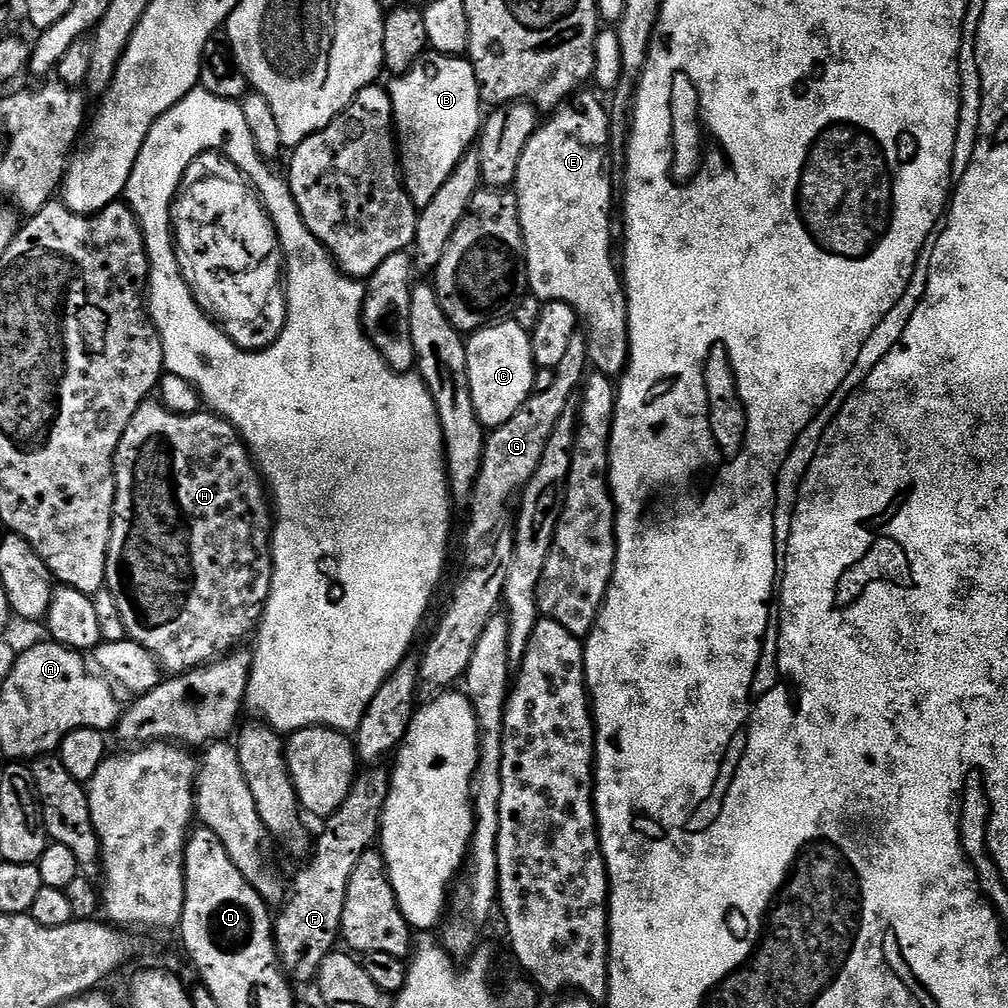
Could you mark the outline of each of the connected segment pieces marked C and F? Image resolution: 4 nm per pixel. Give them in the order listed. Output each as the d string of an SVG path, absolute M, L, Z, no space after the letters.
M511 318L487 324L467 337L466 370L470 398L478 422L485 430L502 426L502 422L510 422L510 418L518 414L518 406L522 406L533 393L536 369L529 329L518 326Z
M384 766L365 767L356 776L352 782L350 794L346 794L346 802L342 802L342 806L338 806L336 813L323 821L324 829L321 830L320 837L317 840L315 837L311 845L310 855L306 860L308 865L293 878L292 884L290 880L290 891L274 916L274 935L278 963L293 985L311 985L316 979L316 972L320 969L322 961L337 947L342 906L346 902L346 886L350 886L350 874L354 874L354 866L358 866L358 858L362 858L362 854L369 851L377 839L382 810L388 797L389 779L389 769Z

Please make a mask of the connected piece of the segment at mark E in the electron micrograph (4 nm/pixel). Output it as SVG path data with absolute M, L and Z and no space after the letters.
M581 91L555 109L551 118L537 127L536 133L526 142L526 150L522 150L522 162L518 162L518 174L514 191L520 207L520 233L524 235L524 258L526 261L526 284L531 295L537 296L542 302L561 300L576 310L582 331L588 342L588 359L594 365L595 371L616 378L628 365L628 296L624 292L621 273L612 265L612 220L608 211L612 208L612 167L614 161L611 154L612 135L610 134L610 112L607 107L600 105L600 100L590 93Z

